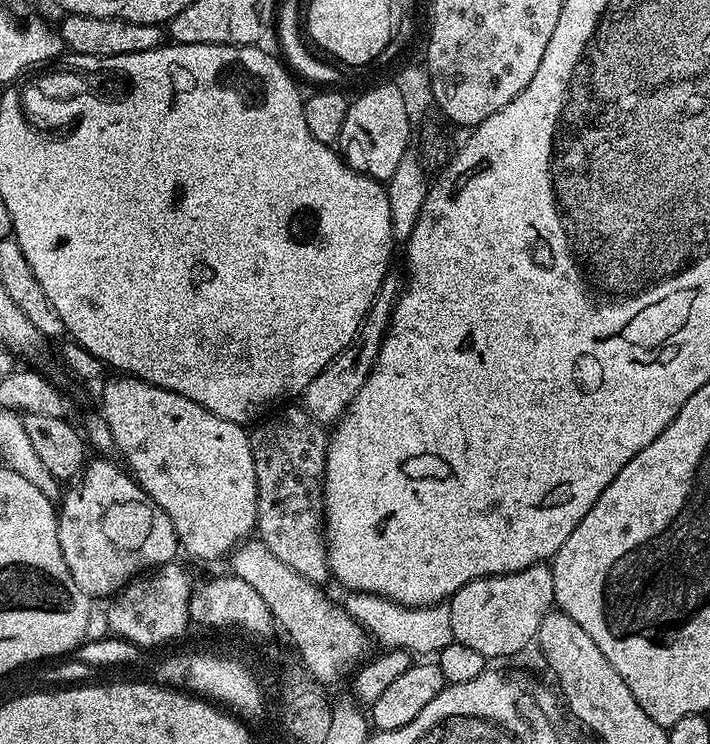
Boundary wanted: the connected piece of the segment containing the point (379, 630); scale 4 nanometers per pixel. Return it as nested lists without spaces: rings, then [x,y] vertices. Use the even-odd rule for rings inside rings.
[[[348,592],[342,606],[359,622],[369,635],[382,643],[383,647],[401,648],[412,653],[435,655],[454,642],[453,626],[450,621],[449,608],[445,603],[428,605],[426,607],[406,607],[394,603],[383,596],[370,595],[368,592]]]

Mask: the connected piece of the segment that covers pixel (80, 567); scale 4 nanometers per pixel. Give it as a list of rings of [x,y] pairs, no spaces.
[[[92,458],[85,463],[78,482],[63,493],[58,504],[58,542],[70,575],[90,598],[111,598],[130,580],[161,564],[177,559],[178,541],[174,522],[145,495],[135,479],[119,463]]]

